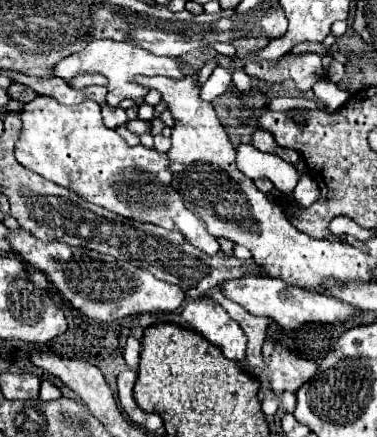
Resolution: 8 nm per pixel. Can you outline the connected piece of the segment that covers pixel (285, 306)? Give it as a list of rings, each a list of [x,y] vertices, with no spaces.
[[[257,274],[227,280],[221,284],[221,288],[227,298],[245,306],[251,314],[267,316],[267,318],[275,320],[277,324],[281,324],[285,330],[299,328],[301,324],[307,324],[307,322],[321,322],[321,324],[345,322],[345,320],[355,318],[361,312],[361,310],[353,308],[351,304],[345,304],[333,296],[313,296],[313,292],[305,292],[303,288],[293,288],[291,284],[285,284],[283,280],[263,278]]]

